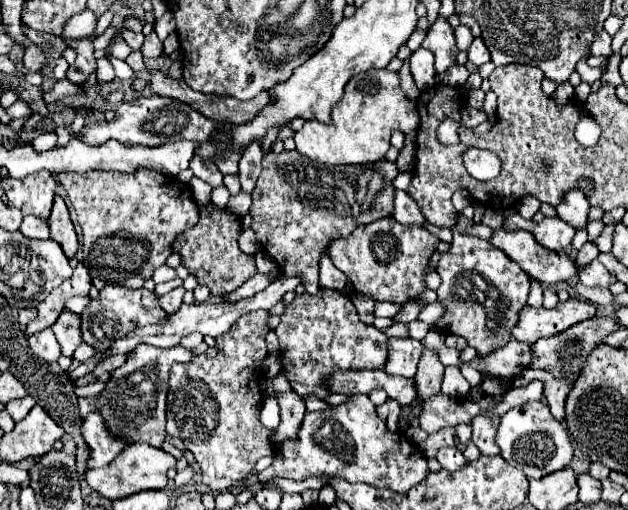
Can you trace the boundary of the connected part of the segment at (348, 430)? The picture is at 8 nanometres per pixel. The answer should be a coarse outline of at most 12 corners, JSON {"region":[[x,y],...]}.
{"region":[[369,396],[305,414],[259,474],[407,494],[429,470]]}

